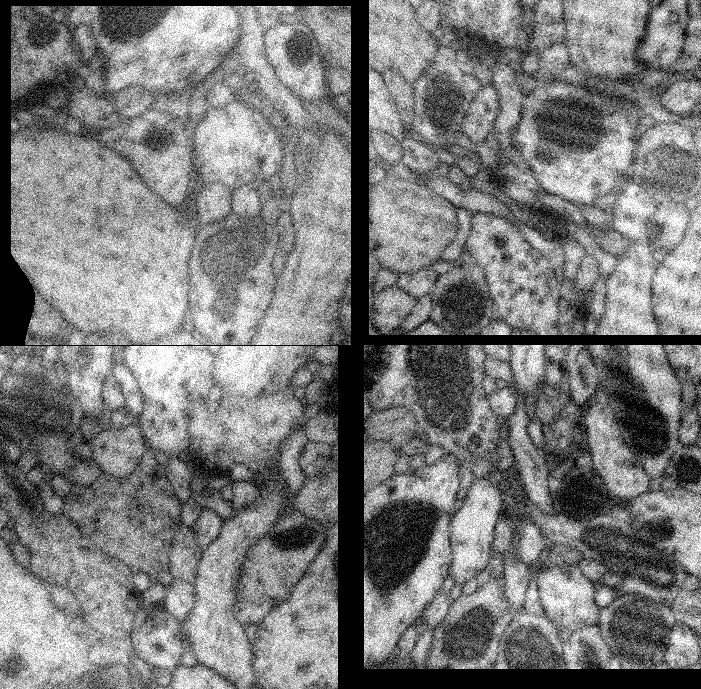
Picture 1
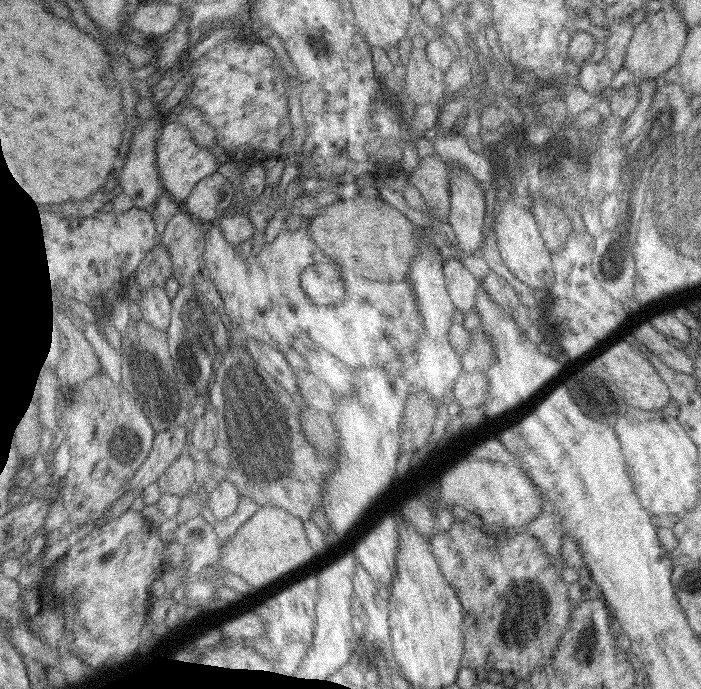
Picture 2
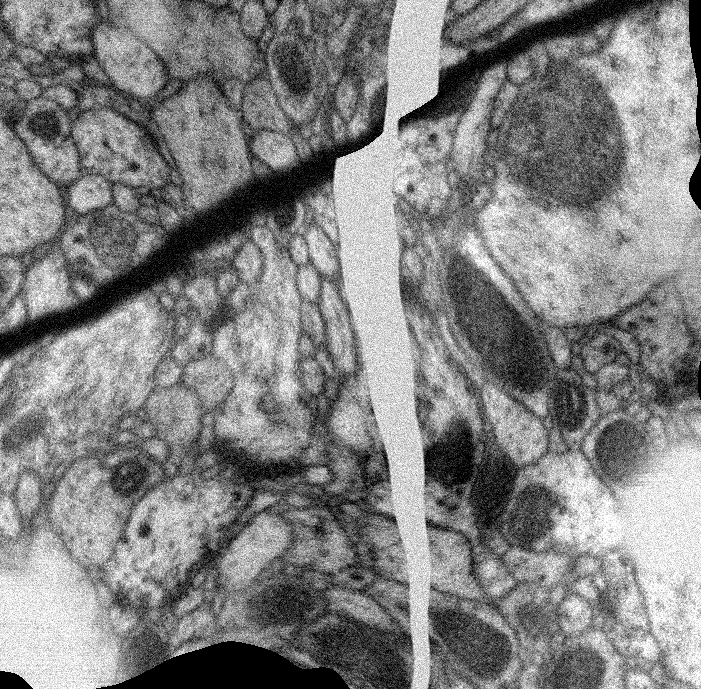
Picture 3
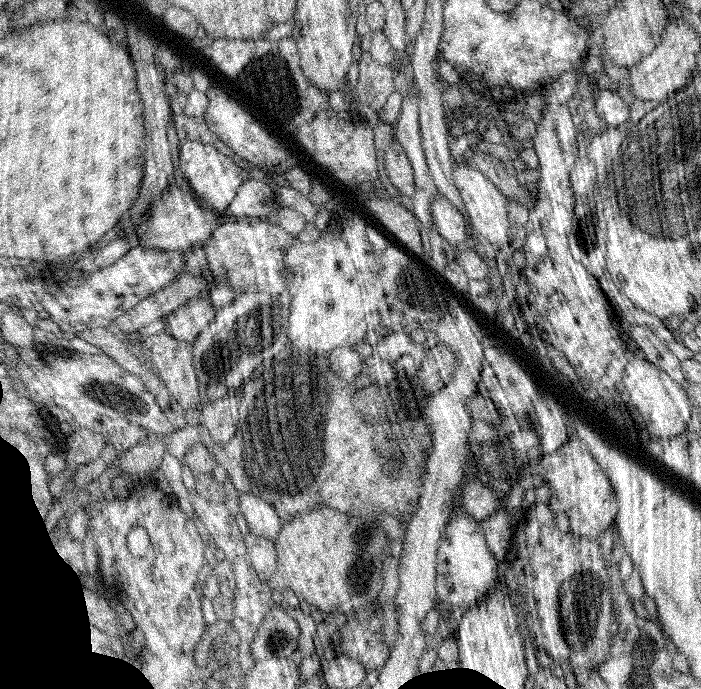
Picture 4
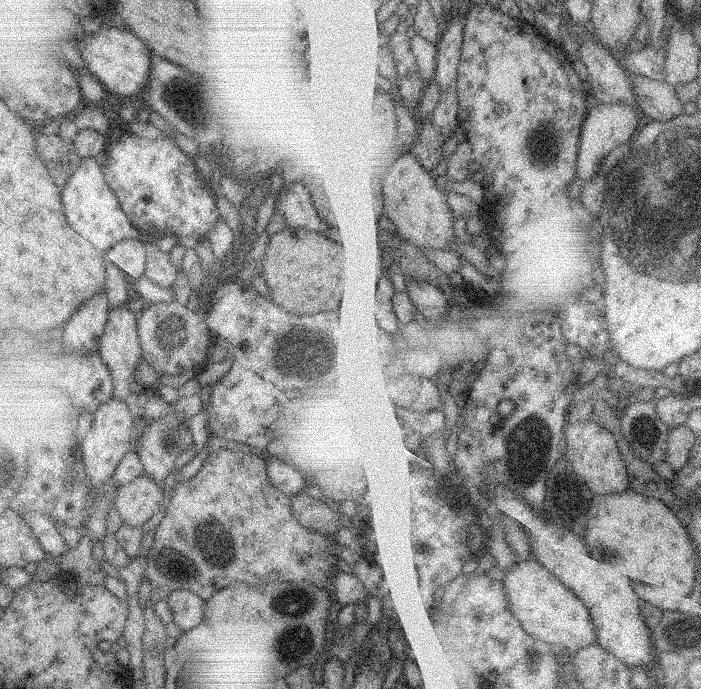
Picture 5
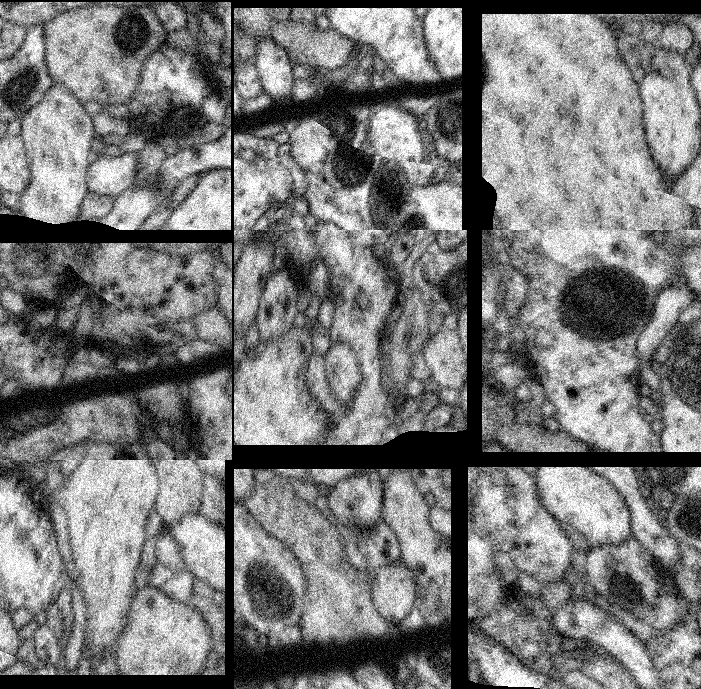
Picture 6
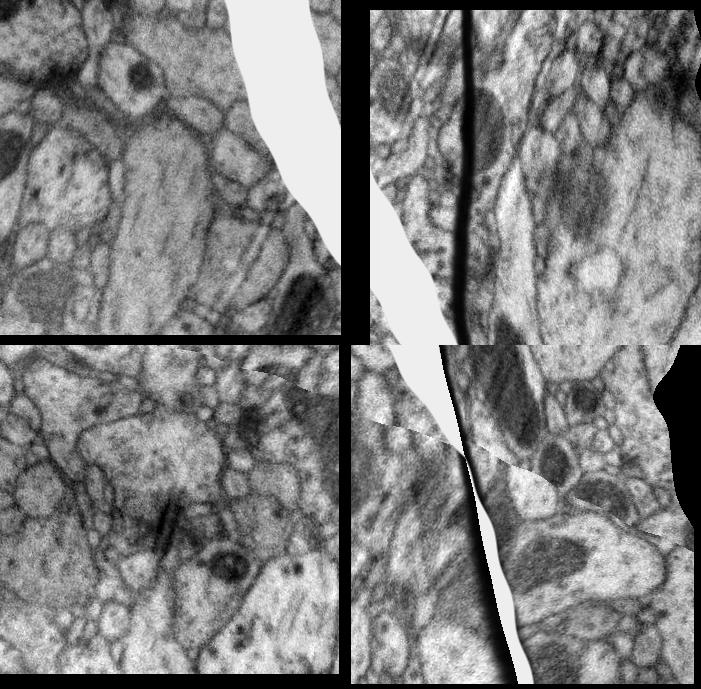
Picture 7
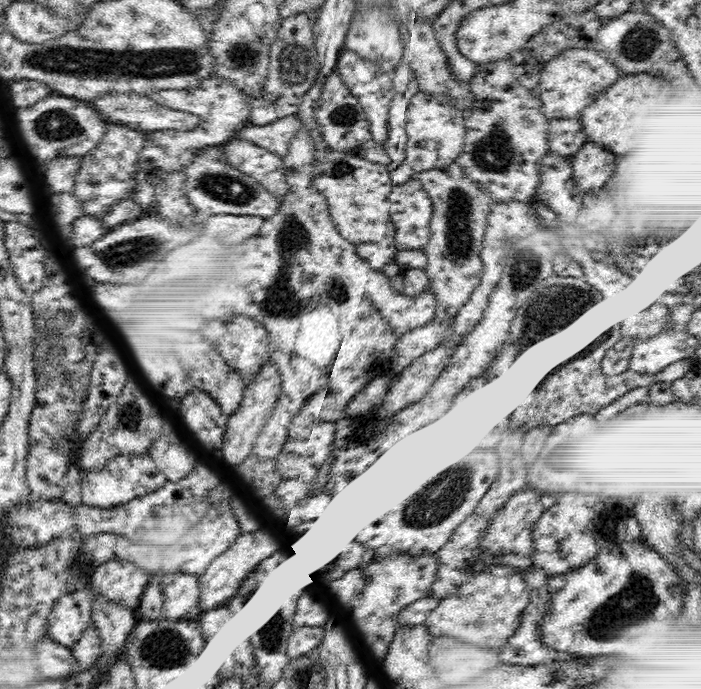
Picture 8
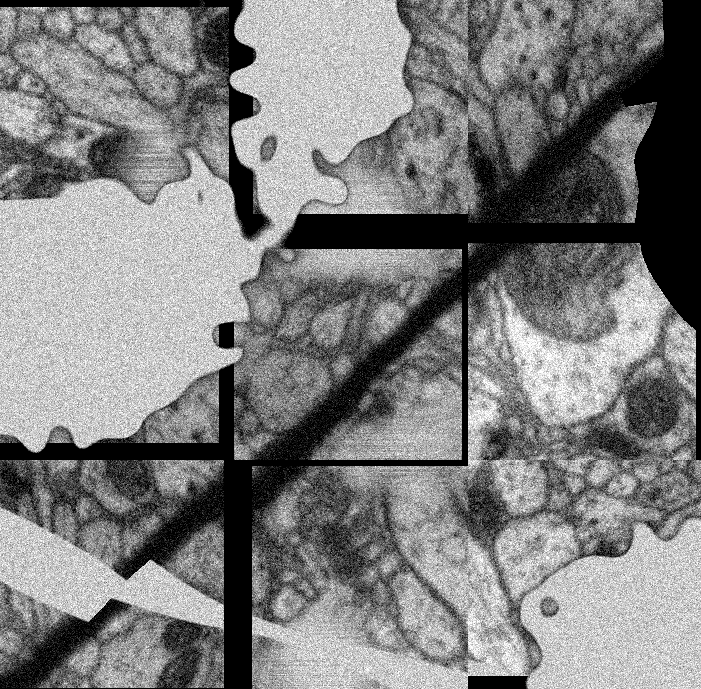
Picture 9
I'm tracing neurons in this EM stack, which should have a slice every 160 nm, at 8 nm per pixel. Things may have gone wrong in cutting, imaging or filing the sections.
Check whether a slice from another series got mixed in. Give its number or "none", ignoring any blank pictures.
8

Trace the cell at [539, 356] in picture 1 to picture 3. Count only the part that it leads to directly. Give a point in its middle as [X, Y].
[322, 252]

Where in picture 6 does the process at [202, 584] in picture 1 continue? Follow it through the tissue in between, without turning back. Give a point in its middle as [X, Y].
[56, 134]

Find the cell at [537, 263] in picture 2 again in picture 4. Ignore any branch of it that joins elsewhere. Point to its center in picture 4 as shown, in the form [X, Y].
[485, 204]

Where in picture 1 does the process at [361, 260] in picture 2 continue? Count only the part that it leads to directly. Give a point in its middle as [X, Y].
[411, 223]

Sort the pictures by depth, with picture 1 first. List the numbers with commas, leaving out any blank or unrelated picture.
1, 7, 3, 6, 5, 9, 4, 2

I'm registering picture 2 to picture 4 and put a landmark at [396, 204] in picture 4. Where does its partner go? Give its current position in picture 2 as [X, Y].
[410, 204]

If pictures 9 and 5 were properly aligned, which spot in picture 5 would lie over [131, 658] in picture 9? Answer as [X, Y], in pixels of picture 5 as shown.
[236, 617]

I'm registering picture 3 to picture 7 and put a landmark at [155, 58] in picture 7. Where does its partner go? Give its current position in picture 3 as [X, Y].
[168, 49]

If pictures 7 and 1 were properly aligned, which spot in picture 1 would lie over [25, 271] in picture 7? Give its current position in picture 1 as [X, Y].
[212, 241]

